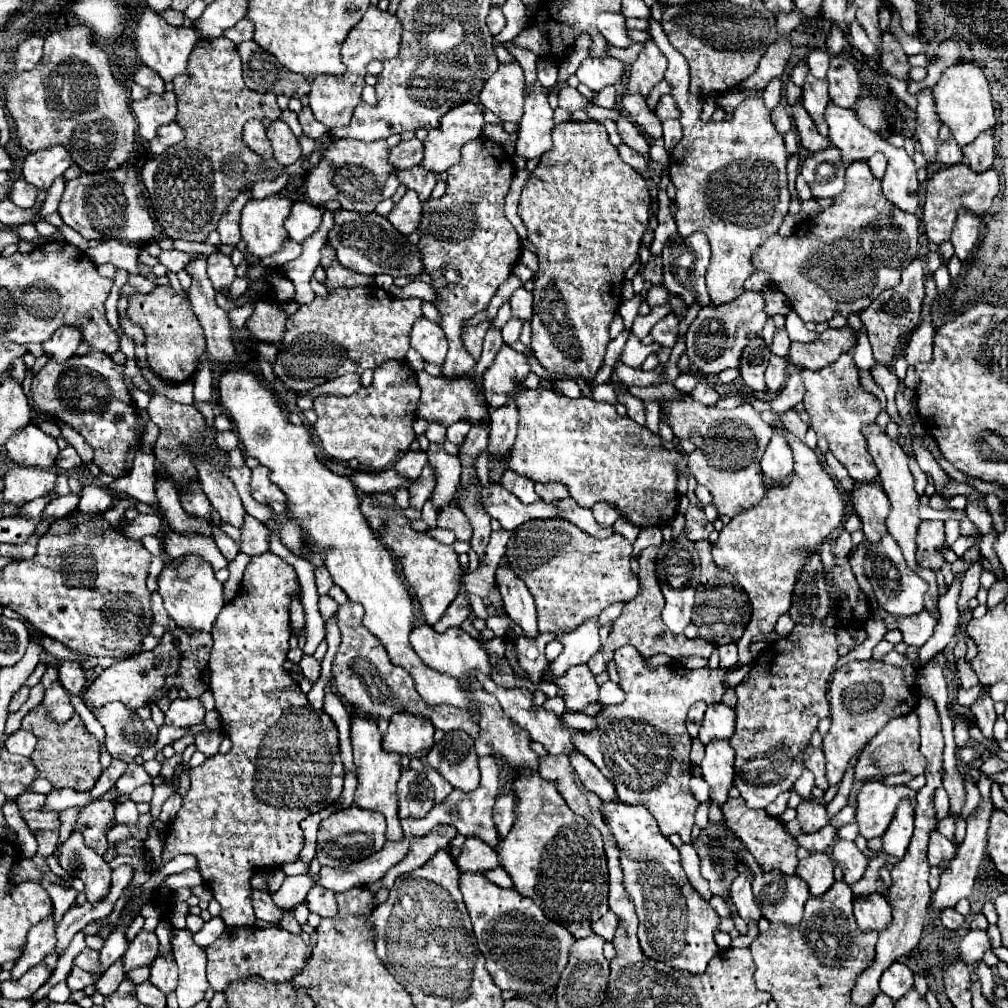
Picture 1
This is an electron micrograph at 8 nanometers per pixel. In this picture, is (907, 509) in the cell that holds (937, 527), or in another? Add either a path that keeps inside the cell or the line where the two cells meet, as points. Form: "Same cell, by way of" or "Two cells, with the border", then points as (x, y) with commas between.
Two cells, with the border (922, 522), (921, 525), (918, 527), (916, 537), (916, 561), (917, 564), (920, 566), (920, 569), (929, 569), (935, 571)

